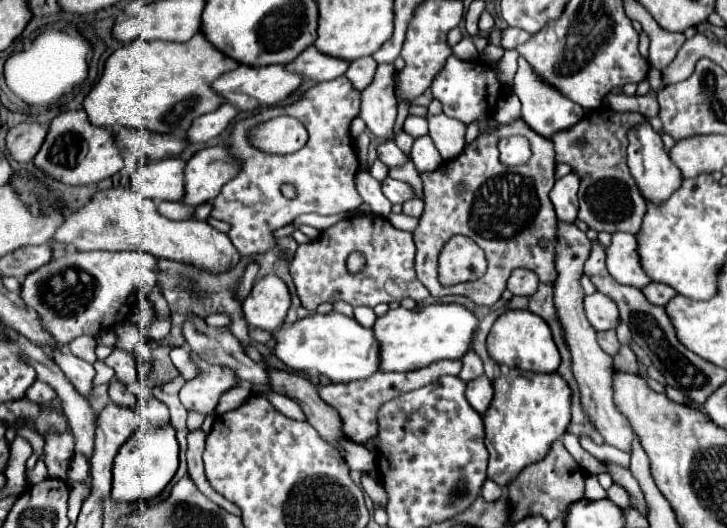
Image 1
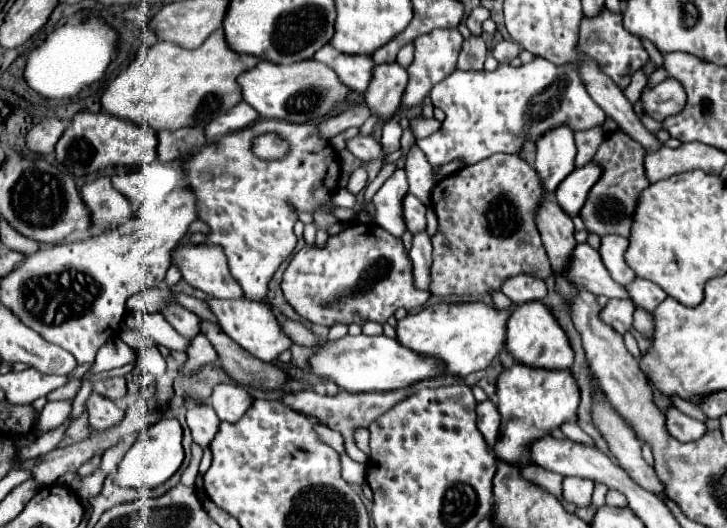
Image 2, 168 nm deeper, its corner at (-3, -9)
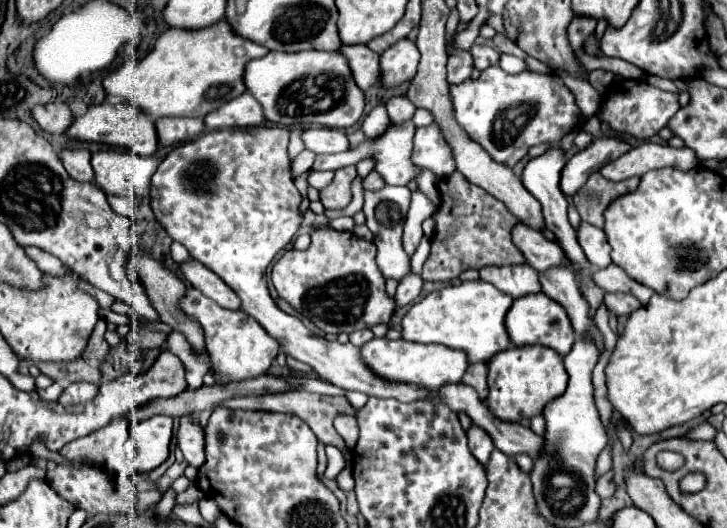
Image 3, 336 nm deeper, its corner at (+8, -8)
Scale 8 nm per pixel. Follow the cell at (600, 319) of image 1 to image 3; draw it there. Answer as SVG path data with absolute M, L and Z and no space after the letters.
M614 292L614 294L606 294L604 296L604 304L610 312L614 312L616 316L628 316L632 314L634 310L638 310L642 304L636 296L632 294L622 294L622 292Z

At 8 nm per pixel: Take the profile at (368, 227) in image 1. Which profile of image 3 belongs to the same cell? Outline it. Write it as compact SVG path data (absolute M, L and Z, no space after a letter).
M330 226L312 232L310 248L284 252L272 268L272 284L280 298L326 334L352 334L354 330L388 324L394 312L394 298L386 296L386 280L376 266L376 246Z

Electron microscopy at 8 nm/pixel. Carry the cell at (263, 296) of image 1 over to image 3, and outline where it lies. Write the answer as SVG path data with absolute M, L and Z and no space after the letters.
M188 286L184 296L180 298L180 310L194 322L198 322L204 330L206 350L212 364L212 376L216 384L240 382L248 378L256 378L268 372L272 360L278 356L280 344L270 338L270 334L246 312L242 310L226 310L220 308L216 302L206 298L200 290Z

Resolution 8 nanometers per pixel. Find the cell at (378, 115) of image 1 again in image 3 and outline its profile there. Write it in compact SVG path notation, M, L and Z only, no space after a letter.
M402 38L382 52L382 84L392 88L406 80L412 80L418 66L418 48L412 40Z

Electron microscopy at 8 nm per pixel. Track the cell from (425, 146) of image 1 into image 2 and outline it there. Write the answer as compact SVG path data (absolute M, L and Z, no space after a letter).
M417 145L411 147L411 151L407 153L405 171L409 179L409 193L413 193L425 205L429 205L431 189L435 185L435 171L431 169L431 163L427 163L427 157Z

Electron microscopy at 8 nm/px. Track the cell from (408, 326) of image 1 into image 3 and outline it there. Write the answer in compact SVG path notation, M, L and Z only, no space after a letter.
M484 280L462 282L460 286L446 286L430 292L408 310L402 320L402 338L426 344L436 342L448 348L464 350L470 364L488 362L496 352L512 346L504 324L510 306L512 298Z

